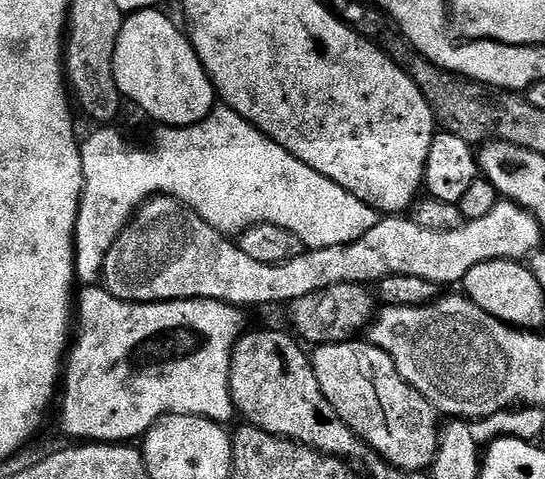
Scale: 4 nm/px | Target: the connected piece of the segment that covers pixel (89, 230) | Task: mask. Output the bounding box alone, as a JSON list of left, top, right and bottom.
[76,106,378,286]

